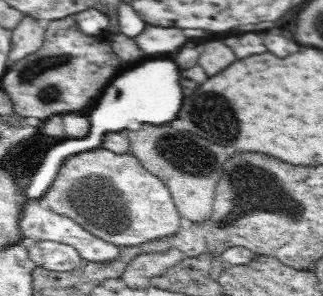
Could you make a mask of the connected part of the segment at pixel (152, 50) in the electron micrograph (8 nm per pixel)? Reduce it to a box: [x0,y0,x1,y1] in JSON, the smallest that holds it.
[135,26,189,54]

